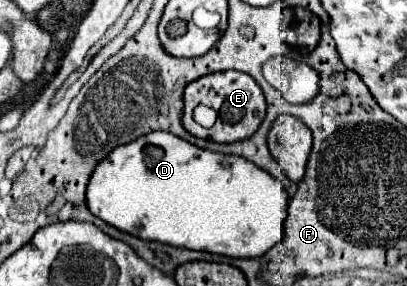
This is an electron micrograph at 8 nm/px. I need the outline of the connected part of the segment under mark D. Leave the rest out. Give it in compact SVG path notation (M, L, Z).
M149 132L147 136L141 136L139 140L117 146L105 160L101 160L95 166L95 172L91 174L91 178L87 182L87 208L91 210L91 214L95 214L103 222L115 226L117 230L127 232L137 238L143 238L143 240L155 240L155 242L163 242L163 244L177 246L177 248L189 248L189 250L205 250L211 254L223 254L223 256L231 256L231 258L263 256L271 246L275 246L285 234L283 226L285 226L285 218L287 218L287 206L289 206L289 196L287 196L285 188L267 170L261 170L255 164L251 164L249 160L239 158L239 156L219 154L219 152L197 148L171 132Z

